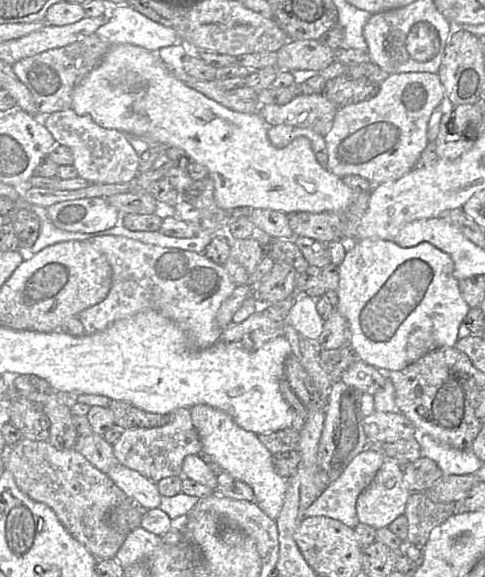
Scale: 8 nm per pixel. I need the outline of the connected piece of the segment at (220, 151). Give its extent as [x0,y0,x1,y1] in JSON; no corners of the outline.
[72,45,356,215]

